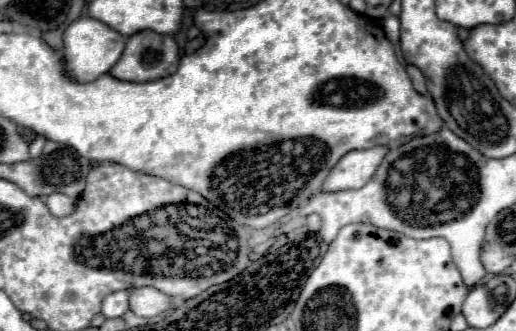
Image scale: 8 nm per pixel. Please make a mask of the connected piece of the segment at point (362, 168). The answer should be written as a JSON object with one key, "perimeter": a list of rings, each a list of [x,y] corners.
{"perimeter":[[[373,147],[373,149],[361,149],[361,151],[349,151],[327,175],[327,179],[321,185],[321,191],[345,191],[345,189],[361,189],[377,171],[381,165],[385,153],[389,149],[385,147]]]}

